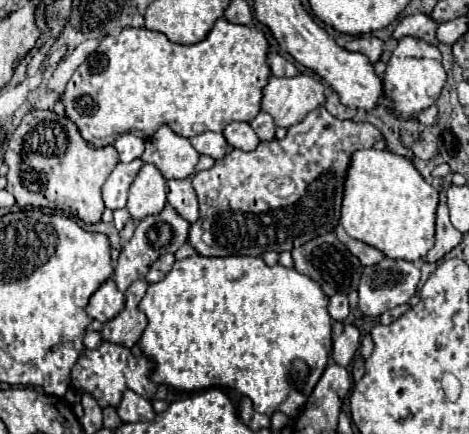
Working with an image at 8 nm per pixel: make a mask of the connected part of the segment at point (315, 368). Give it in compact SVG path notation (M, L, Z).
M194 254L190 258L174 262L174 266L166 274L166 278L148 286L146 296L138 304L138 308L148 318L148 326L140 338L140 350L148 360L154 362L154 370L152 370L150 378L156 384L172 386L172 388L183 392L199 392L210 387L230 388L230 390L236 390L240 396L250 398L256 412L262 412L268 416L272 416L274 412L284 412L288 416L294 416L306 404L306 400L312 394L316 382L320 380L324 368L328 366L328 356L332 350L332 326L330 326L330 314L328 314L326 306L328 306L328 298L326 298L326 294L322 294L322 288L312 278L306 278L304 274L296 272L294 268L284 268L280 264L266 266L264 260L258 256L206 258L206 256Z

